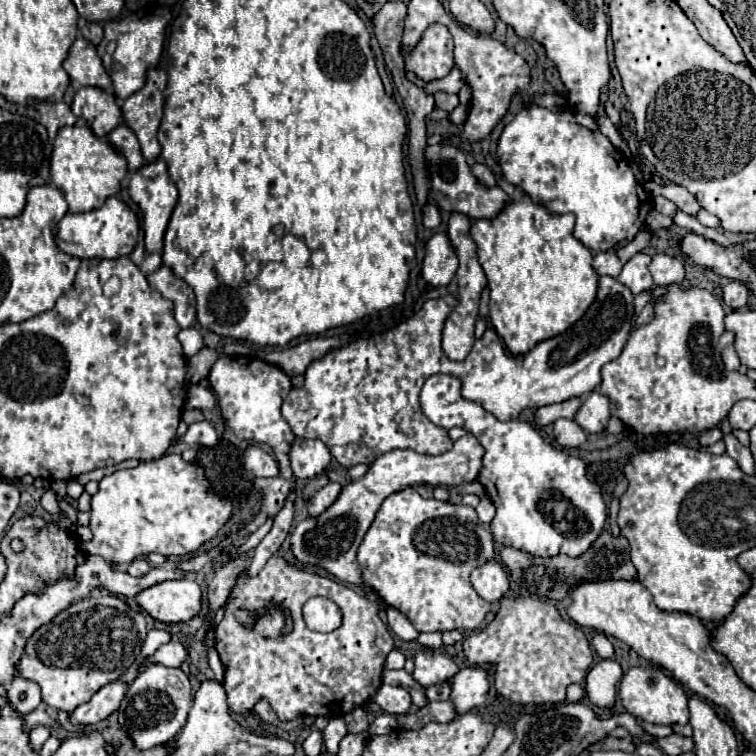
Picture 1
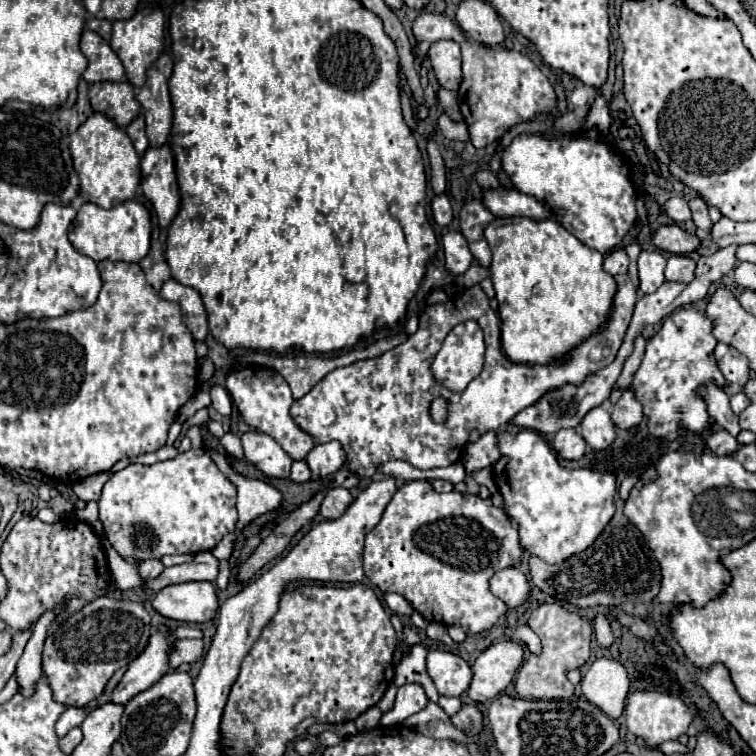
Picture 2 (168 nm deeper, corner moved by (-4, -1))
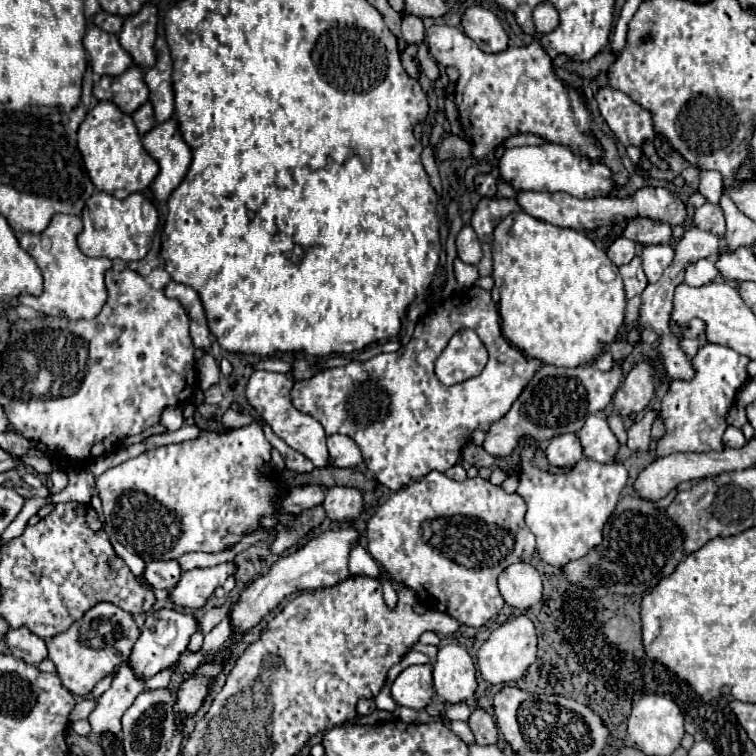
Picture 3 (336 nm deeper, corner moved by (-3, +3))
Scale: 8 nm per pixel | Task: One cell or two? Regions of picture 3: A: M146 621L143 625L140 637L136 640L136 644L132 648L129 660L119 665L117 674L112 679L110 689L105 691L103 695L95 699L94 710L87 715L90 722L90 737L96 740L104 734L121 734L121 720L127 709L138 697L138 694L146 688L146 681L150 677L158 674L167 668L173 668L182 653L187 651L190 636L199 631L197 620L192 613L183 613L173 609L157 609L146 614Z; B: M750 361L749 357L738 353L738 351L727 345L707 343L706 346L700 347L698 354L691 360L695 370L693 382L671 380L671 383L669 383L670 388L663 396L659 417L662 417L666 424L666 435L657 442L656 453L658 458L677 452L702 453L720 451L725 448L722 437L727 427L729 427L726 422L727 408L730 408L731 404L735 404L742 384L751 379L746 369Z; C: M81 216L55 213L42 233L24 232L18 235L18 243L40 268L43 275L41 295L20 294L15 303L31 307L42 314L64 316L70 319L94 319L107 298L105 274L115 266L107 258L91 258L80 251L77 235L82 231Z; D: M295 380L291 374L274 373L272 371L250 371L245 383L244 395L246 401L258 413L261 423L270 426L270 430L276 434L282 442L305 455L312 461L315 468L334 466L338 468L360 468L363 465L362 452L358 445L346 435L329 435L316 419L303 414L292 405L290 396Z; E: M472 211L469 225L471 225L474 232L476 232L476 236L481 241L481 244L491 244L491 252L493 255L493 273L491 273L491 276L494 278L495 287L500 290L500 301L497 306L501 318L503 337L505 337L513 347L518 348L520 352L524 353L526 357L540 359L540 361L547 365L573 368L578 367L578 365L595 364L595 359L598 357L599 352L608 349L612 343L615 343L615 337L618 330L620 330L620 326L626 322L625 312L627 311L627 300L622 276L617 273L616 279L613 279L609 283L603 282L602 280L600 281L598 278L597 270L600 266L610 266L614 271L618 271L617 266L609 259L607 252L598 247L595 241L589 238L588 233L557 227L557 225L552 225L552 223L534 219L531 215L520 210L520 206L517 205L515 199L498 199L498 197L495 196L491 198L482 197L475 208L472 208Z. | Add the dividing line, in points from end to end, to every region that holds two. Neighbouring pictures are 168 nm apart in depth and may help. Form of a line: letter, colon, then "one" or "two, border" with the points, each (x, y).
A: two, border (127, 661), (133, 674), (145, 682)
B: one
C: one
D: two, border (327, 436), (326, 450), (329, 465)
E: two, border (519, 210), (510, 212), (495, 225), (492, 231), (491, 244)

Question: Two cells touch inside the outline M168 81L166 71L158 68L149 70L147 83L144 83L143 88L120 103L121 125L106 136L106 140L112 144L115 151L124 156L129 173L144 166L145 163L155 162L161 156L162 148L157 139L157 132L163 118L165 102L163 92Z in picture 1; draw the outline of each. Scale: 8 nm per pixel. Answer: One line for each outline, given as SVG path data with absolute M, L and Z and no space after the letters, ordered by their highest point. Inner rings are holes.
M151 69L143 88L120 103L122 123L135 133L146 163L155 162L161 156L157 132L163 118L163 92L168 81L166 71Z
M121 123L120 126L111 131L106 136L106 140L109 141L109 144L112 144L115 151L124 156L129 173L139 169L140 166L144 166L146 163L135 133L130 128L127 128L127 126L124 126L124 123Z

